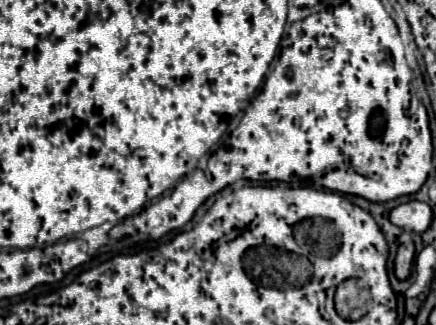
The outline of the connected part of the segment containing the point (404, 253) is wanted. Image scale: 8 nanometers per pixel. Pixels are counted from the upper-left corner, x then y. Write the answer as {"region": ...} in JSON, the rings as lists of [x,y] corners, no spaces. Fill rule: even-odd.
{"region":[[[412,241],[402,243],[402,245],[398,247],[396,259],[394,259],[394,275],[396,275],[400,281],[408,279],[410,269],[412,269],[412,261],[414,261],[414,255],[416,255],[416,251],[414,251],[414,243],[412,243]]]}

